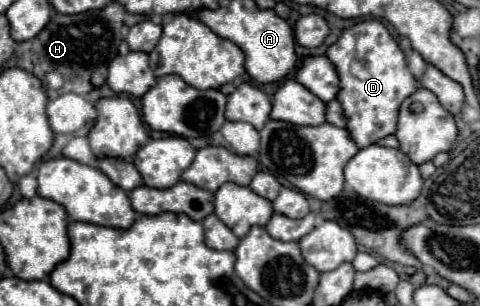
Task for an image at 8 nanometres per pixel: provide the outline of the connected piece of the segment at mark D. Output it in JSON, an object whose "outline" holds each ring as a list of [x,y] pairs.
{"outline":[[[363,20],[343,30],[337,44],[327,50],[329,60],[335,64],[341,78],[341,90],[337,100],[347,116],[347,130],[355,138],[359,148],[375,144],[379,138],[393,134],[397,124],[397,110],[401,102],[417,90],[415,78],[407,68],[405,56],[379,20]]]}

